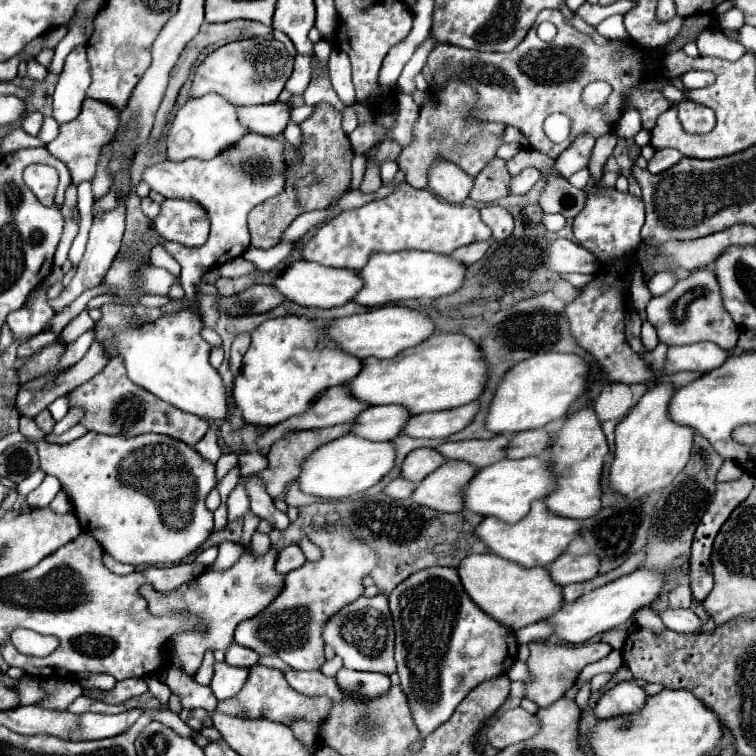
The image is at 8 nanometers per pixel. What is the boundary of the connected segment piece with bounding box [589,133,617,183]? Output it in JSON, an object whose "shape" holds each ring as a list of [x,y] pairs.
{"shape":[[[615,133],[603,135],[603,137],[597,139],[597,143],[595,143],[589,171],[591,171],[591,177],[593,177],[597,183],[599,183],[601,177],[603,177],[603,165],[605,165],[605,161],[611,157],[615,143],[617,143],[617,135],[615,135]]]}

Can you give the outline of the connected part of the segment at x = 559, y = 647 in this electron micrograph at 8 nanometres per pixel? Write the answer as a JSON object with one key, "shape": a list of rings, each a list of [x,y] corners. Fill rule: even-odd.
{"shape":[[[529,643],[531,655],[527,659],[531,679],[525,683],[525,697],[535,701],[539,707],[549,707],[575,683],[579,671],[611,653],[609,643],[585,643],[585,645],[565,645],[565,643]]]}

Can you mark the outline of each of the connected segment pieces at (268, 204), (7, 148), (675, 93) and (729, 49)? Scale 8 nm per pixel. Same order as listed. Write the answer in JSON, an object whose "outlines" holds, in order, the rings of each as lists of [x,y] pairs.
{"outlines":[[[[319,103],[315,113],[305,119],[301,125],[301,147],[297,159],[287,163],[287,183],[285,191],[273,199],[263,201],[249,213],[249,231],[251,247],[269,249],[281,241],[283,231],[293,223],[293,219],[305,211],[325,209],[337,197],[341,197],[351,185],[351,159],[353,149],[349,137],[341,129],[341,113],[335,111],[329,103]]],[[[13,129],[3,137],[3,153],[13,153],[23,147],[45,147],[41,139],[27,135],[23,129]]],[[[671,83],[664,84],[662,87],[662,93],[667,99],[669,99],[669,101],[673,103],[679,103],[685,100],[683,92],[673,86]]],[[[717,29],[703,31],[697,39],[697,47],[703,57],[719,57],[719,59],[727,59],[727,61],[737,61],[747,53],[747,49],[739,41],[727,39]]]]}

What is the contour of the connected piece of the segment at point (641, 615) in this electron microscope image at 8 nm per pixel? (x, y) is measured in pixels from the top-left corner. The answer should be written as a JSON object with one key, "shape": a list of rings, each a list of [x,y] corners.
{"shape":[[[649,609],[649,611],[637,611],[637,615],[635,615],[635,623],[637,623],[639,627],[651,629],[651,631],[655,631],[655,633],[661,633],[661,631],[665,629],[661,617],[659,617],[657,613],[653,613],[651,609]]]}

